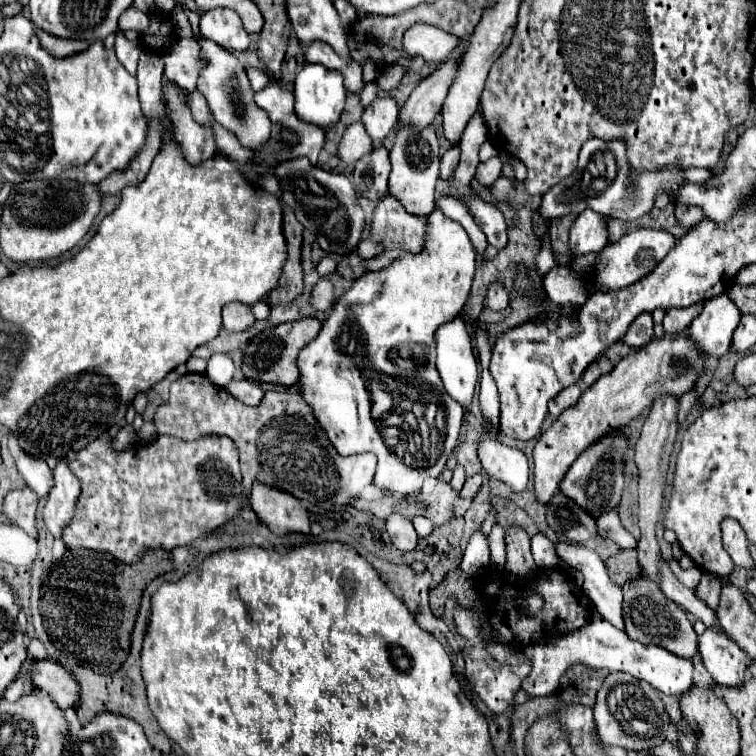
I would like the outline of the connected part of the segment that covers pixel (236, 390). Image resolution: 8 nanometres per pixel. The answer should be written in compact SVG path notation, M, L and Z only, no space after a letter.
M233 379L229 385L227 385L227 391L237 397L239 401L247 403L247 405L257 405L261 401L261 395L263 391L257 389L257 385L249 379Z

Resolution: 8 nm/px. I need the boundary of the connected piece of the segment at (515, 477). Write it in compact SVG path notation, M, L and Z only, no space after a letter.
M485 429L479 445L479 459L489 477L503 481L515 493L525 491L529 483L529 461L519 449L503 445L497 435L489 435Z

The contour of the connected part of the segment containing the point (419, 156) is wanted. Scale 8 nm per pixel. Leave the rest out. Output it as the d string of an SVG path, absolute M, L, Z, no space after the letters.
M433 127L423 131L407 133L399 131L395 145L389 151L391 159L391 177L389 193L403 203L403 207L413 215L429 215L435 209L435 183L439 179L439 143Z

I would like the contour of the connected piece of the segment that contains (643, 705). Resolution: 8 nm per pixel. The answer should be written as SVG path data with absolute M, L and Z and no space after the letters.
M609 673L607 675L601 689L597 691L593 715L595 715L595 725L597 725L601 743L619 745L625 751L631 751L631 749L643 751L643 749L661 745L665 741L667 727L671 725L671 719L665 713L665 707L657 691L645 681L631 677L629 673Z

